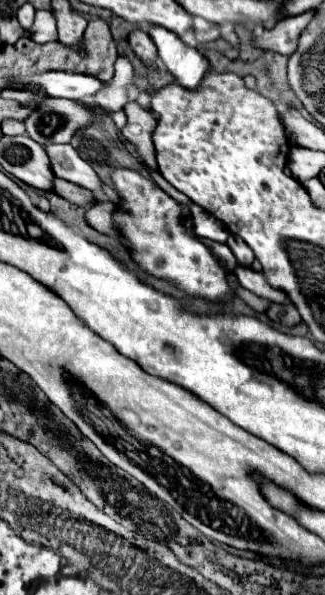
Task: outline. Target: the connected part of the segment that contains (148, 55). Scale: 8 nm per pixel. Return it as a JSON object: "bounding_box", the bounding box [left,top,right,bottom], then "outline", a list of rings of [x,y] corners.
{"bounding_box":[130,30,156,66],"outline":[[[136,30],[134,34],[130,34],[130,46],[132,50],[136,52],[136,56],[146,64],[146,66],[152,66],[154,64],[154,58],[156,58],[156,46],[152,42],[152,38],[140,30]]]}

